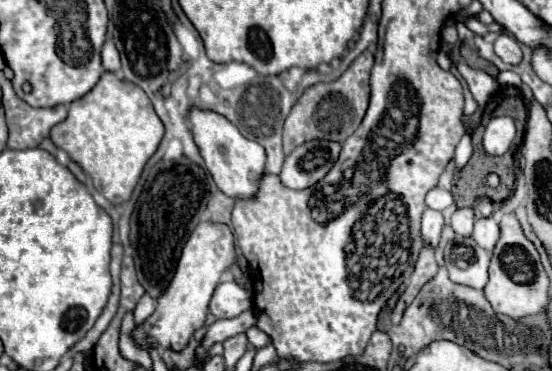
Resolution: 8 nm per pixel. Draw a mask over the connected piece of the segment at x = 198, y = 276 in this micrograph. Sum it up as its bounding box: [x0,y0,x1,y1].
[134,222,236,350]

